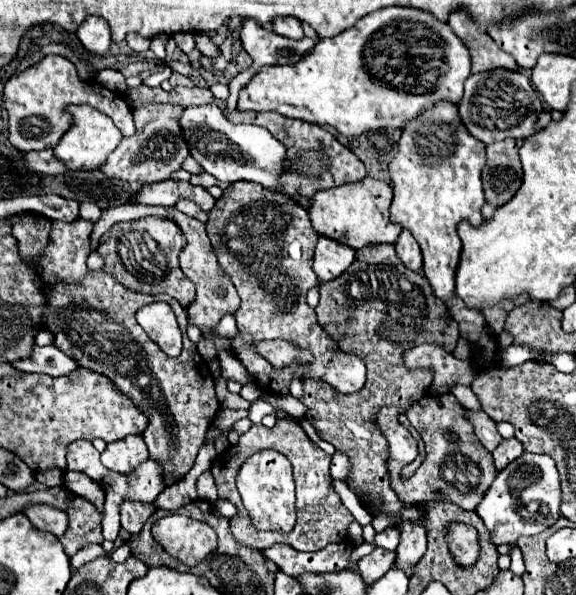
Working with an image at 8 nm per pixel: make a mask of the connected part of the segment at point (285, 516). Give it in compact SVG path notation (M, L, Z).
M265 449L253 453L239 469L237 489L243 499L245 509L249 511L253 527L259 531L277 531L289 535L295 525L295 483L291 463L279 451Z

